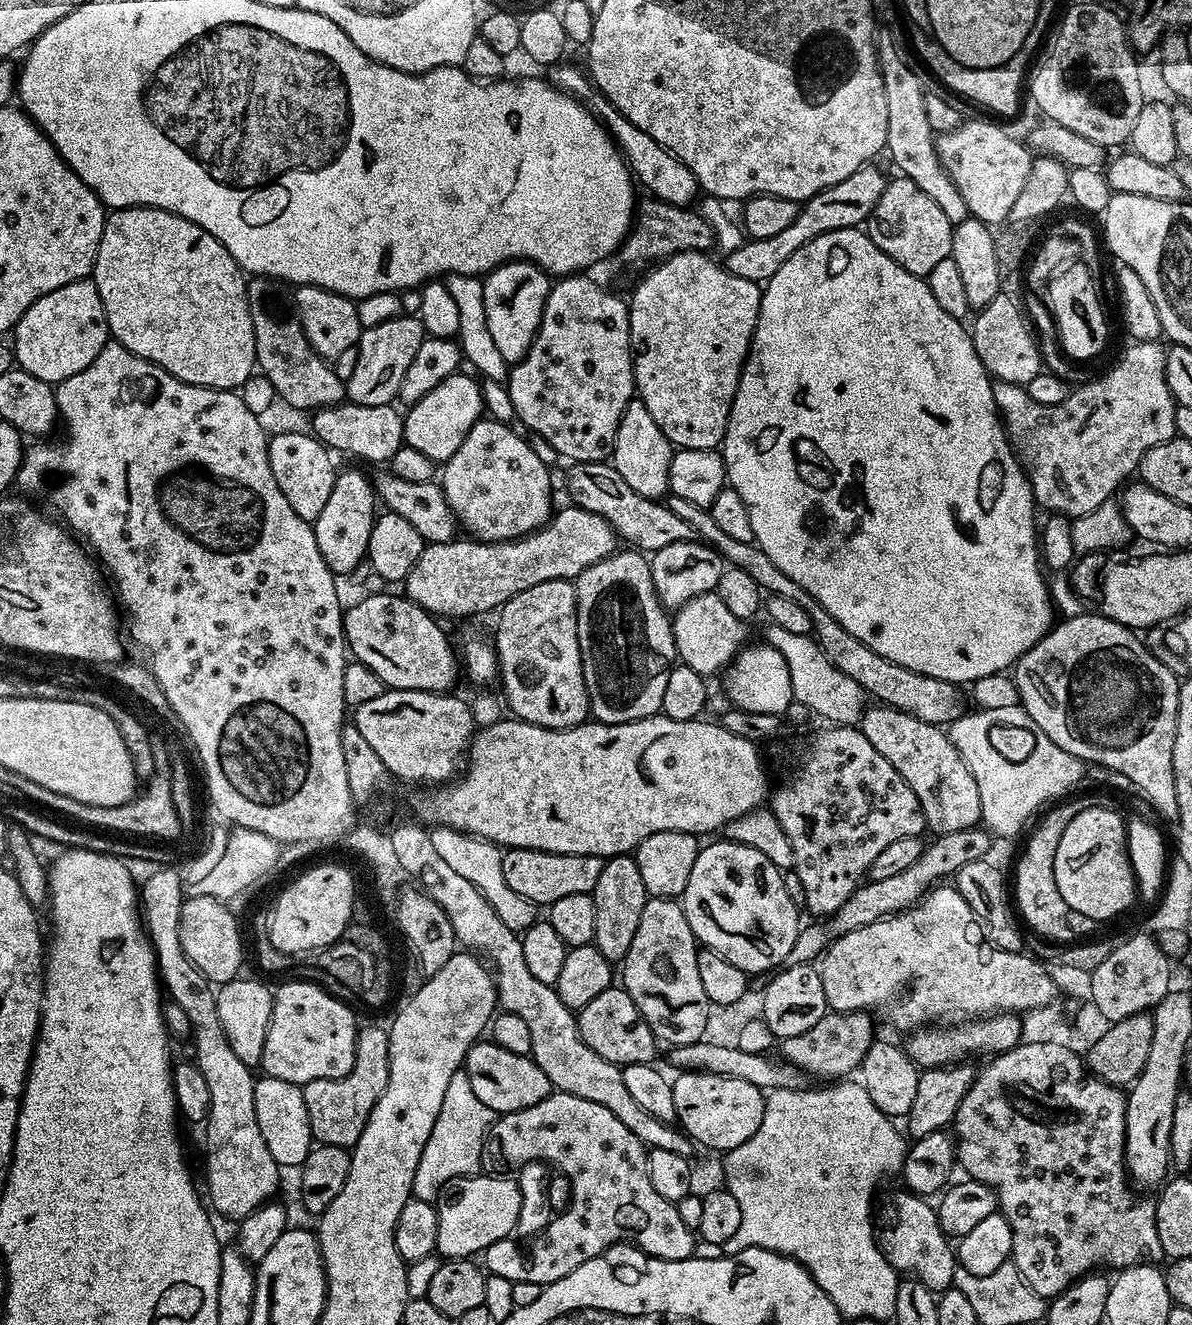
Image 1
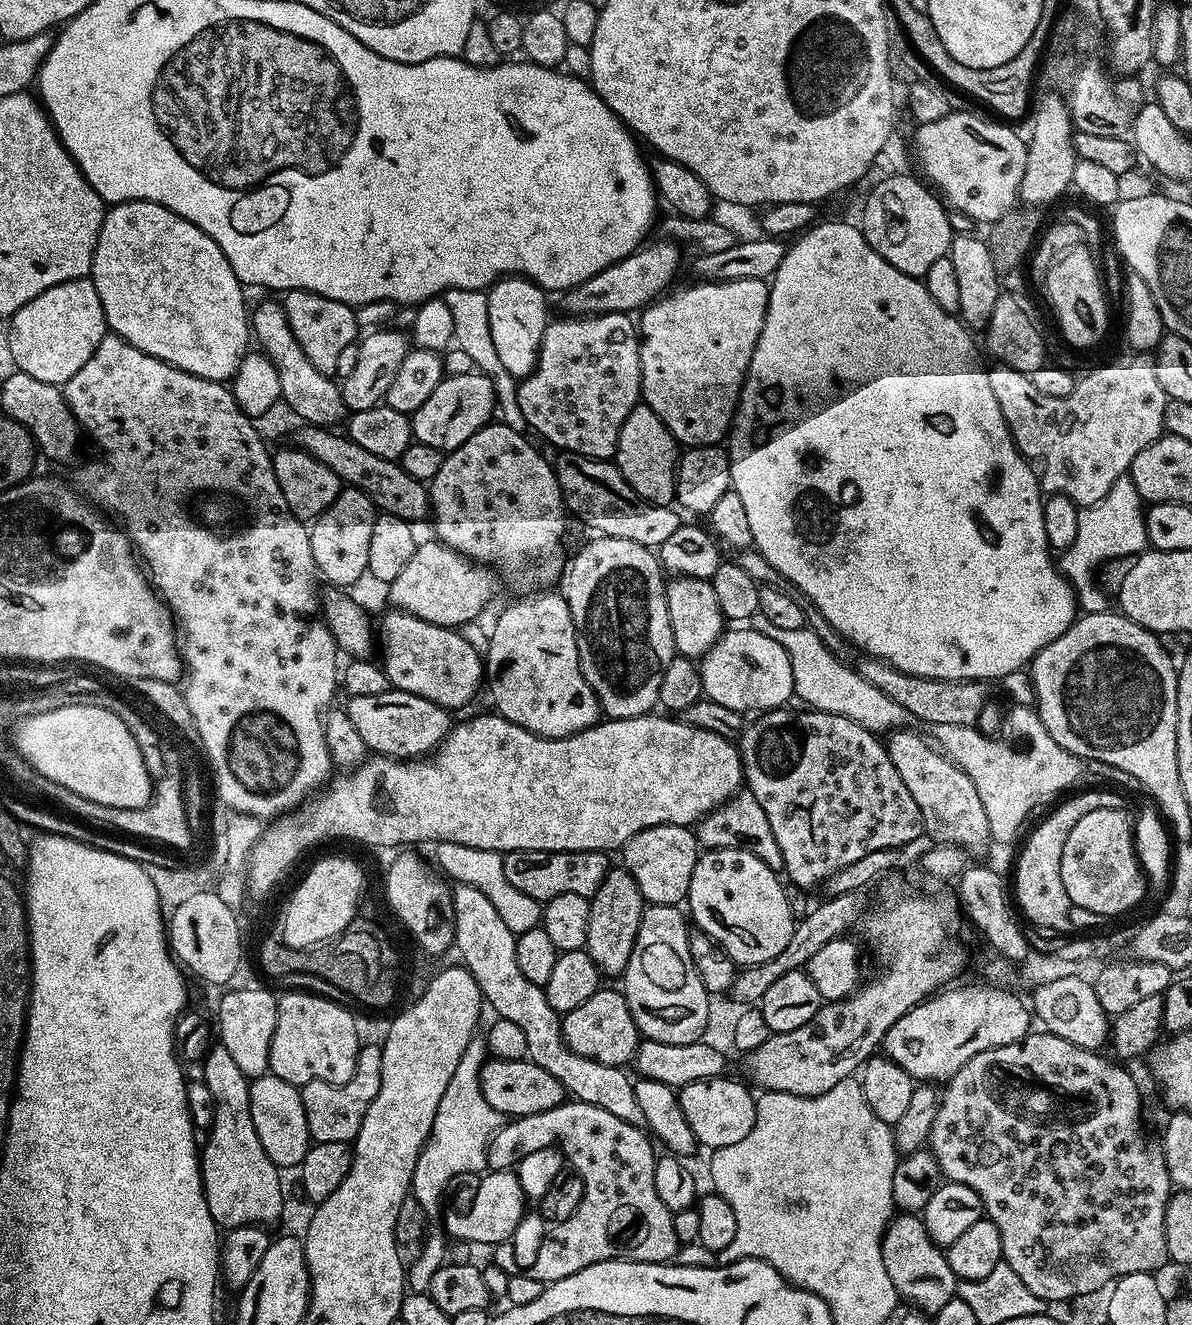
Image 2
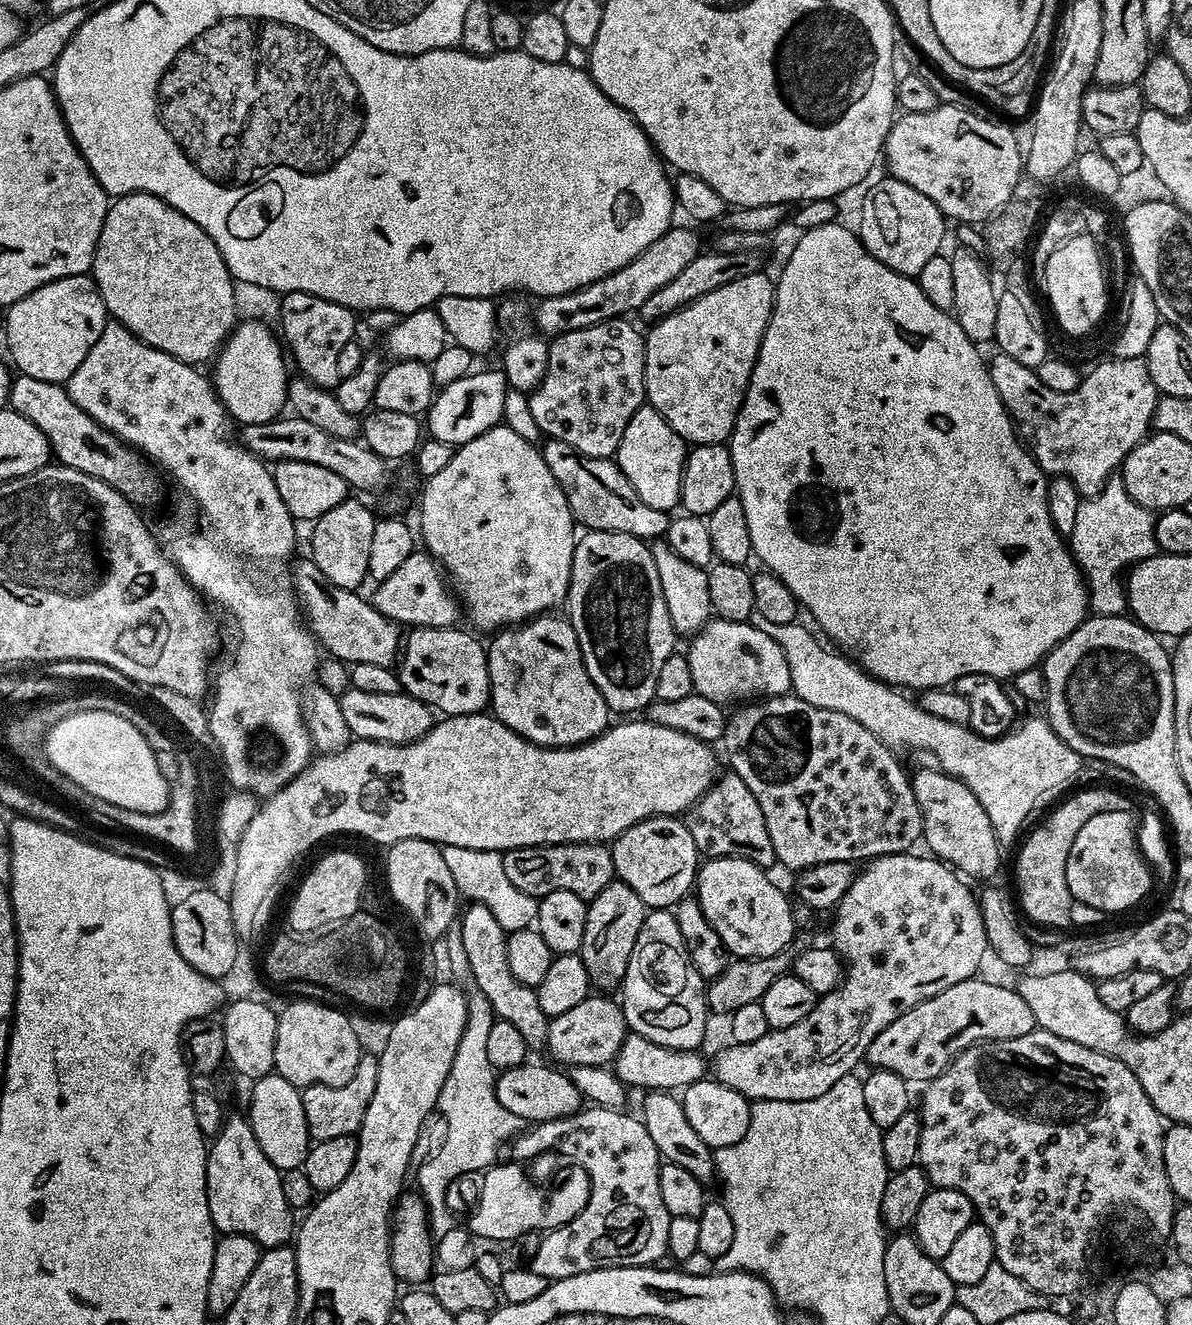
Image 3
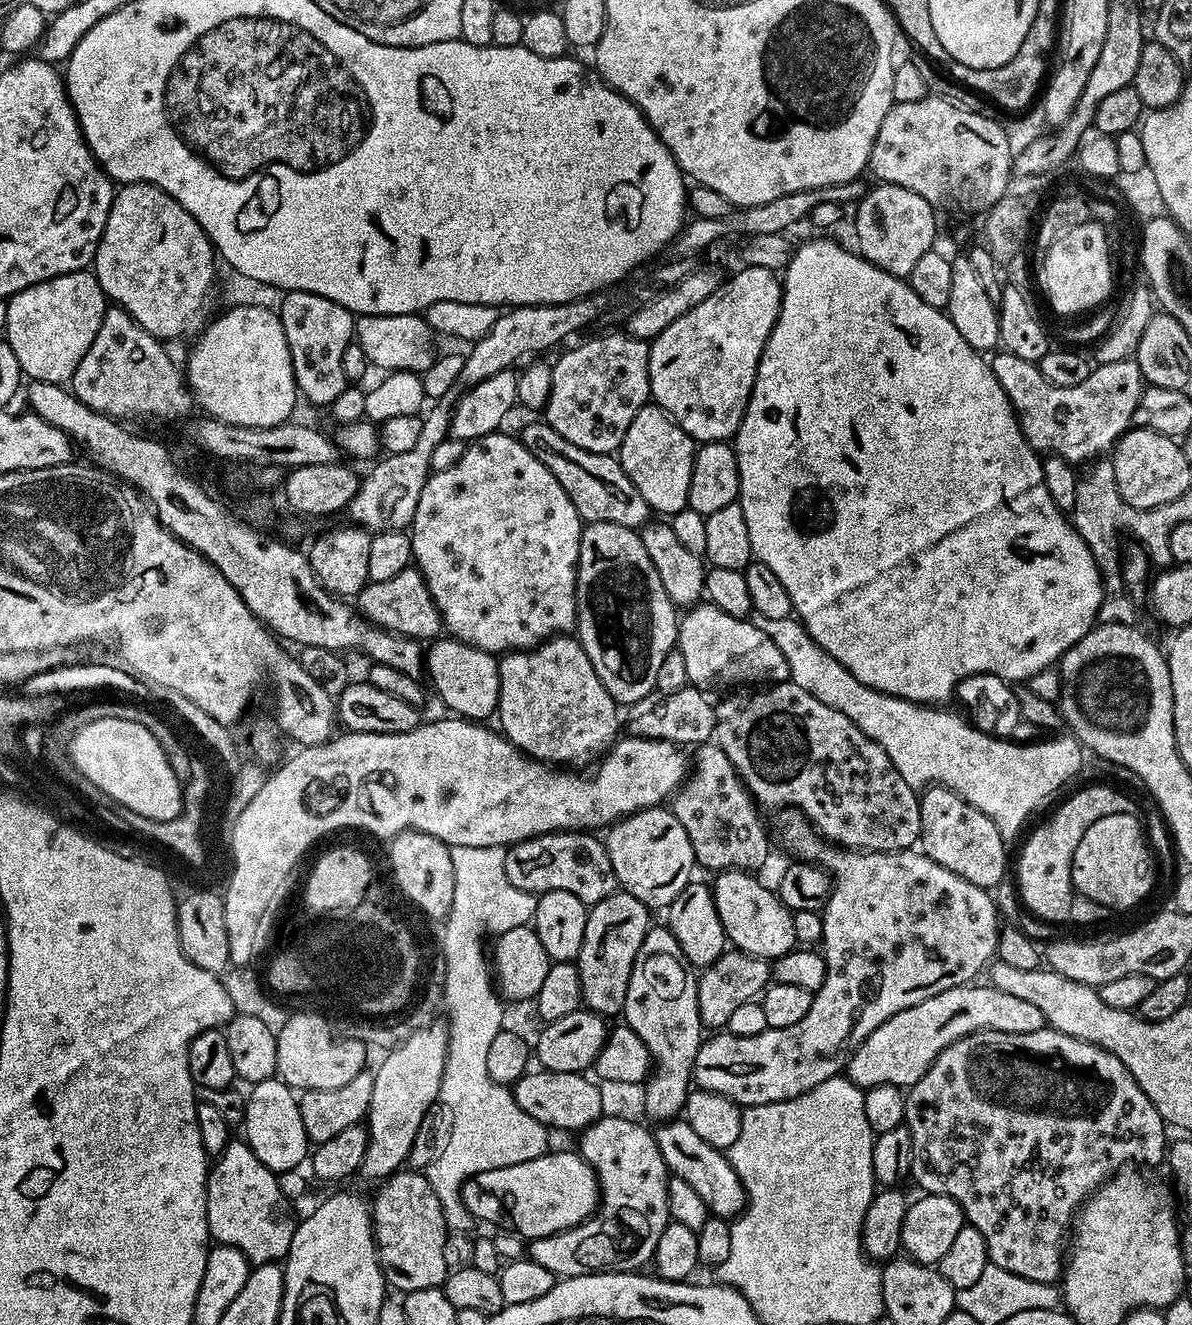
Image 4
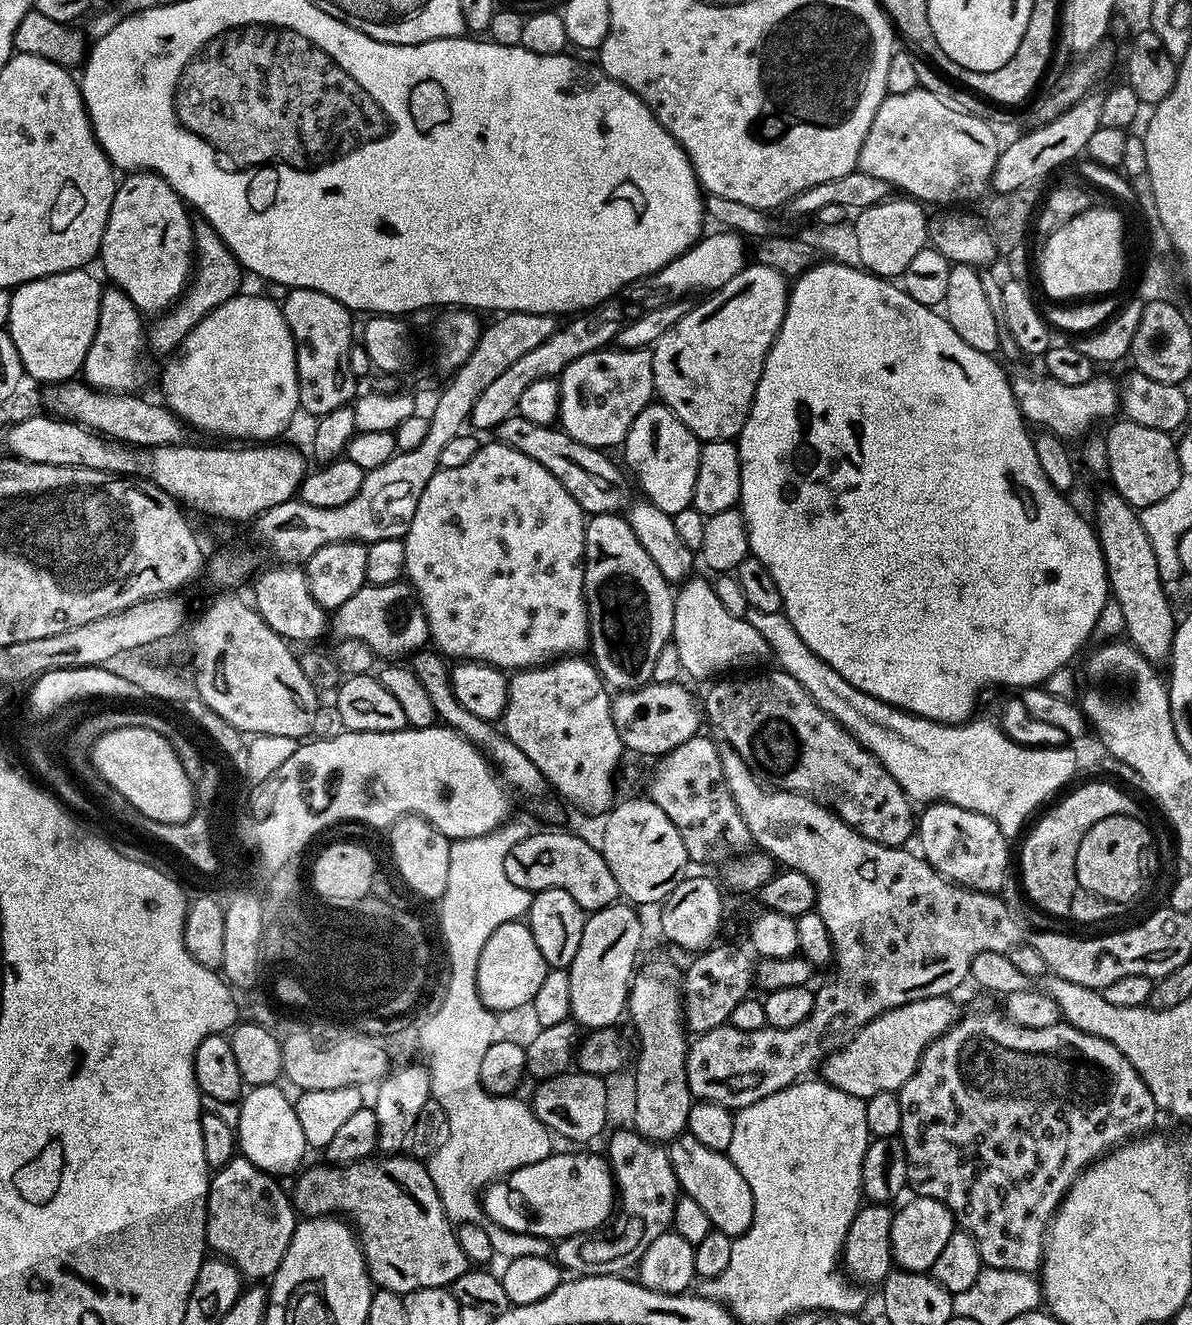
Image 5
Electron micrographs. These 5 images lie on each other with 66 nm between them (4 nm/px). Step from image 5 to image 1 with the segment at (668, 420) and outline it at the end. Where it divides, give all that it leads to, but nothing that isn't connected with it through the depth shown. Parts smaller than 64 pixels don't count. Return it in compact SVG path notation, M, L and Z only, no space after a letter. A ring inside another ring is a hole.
M633 398L622 414L622 422L614 438L614 450L610 457L612 467L618 470L618 474L622 474L630 490L659 501L669 495L668 475L673 451L673 444L666 438L666 434L662 434L658 422L654 422L654 417L650 415L650 410L646 410L639 398Z

